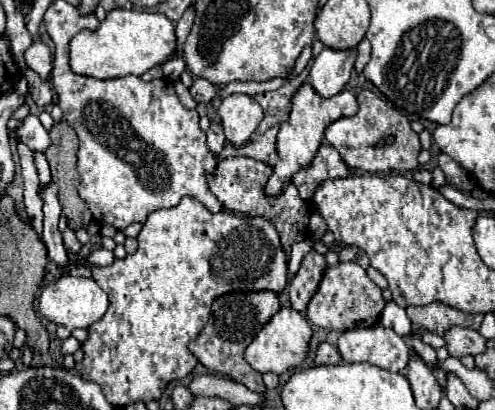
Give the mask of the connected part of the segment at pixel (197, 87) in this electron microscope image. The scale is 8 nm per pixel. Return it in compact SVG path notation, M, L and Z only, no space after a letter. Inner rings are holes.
M194 79L190 93L198 103L210 103L216 97L216 87L206 79Z

